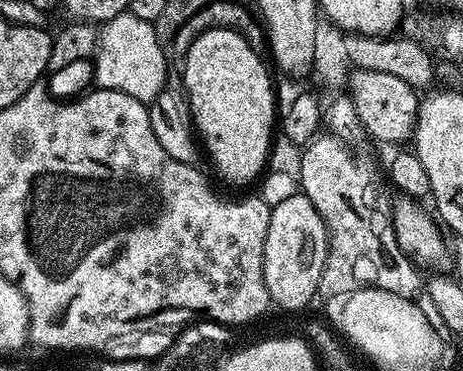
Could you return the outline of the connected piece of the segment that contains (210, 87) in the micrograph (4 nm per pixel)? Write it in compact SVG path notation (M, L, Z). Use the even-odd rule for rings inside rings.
M234 30L204 32L192 43L184 59L186 67L182 70L182 78L186 81L186 94L190 97L188 105L193 125L219 176L234 186L252 181L259 173L258 178L267 169L272 139L276 134L275 83L262 61L263 55L257 54Z

